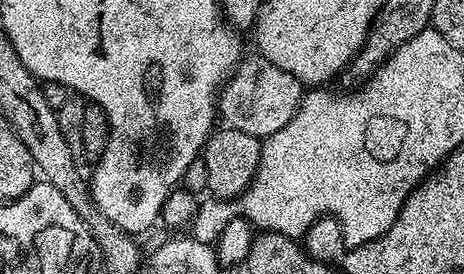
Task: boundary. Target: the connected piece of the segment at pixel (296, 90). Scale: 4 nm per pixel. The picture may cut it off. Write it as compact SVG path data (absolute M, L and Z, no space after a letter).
M252 56L238 61L237 68L221 86L216 100L217 111L220 120L228 128L247 131L247 135L264 139L291 123L295 111L301 105L303 86L299 79L295 79L295 75L287 75L283 67L275 67L275 63L266 57Z

